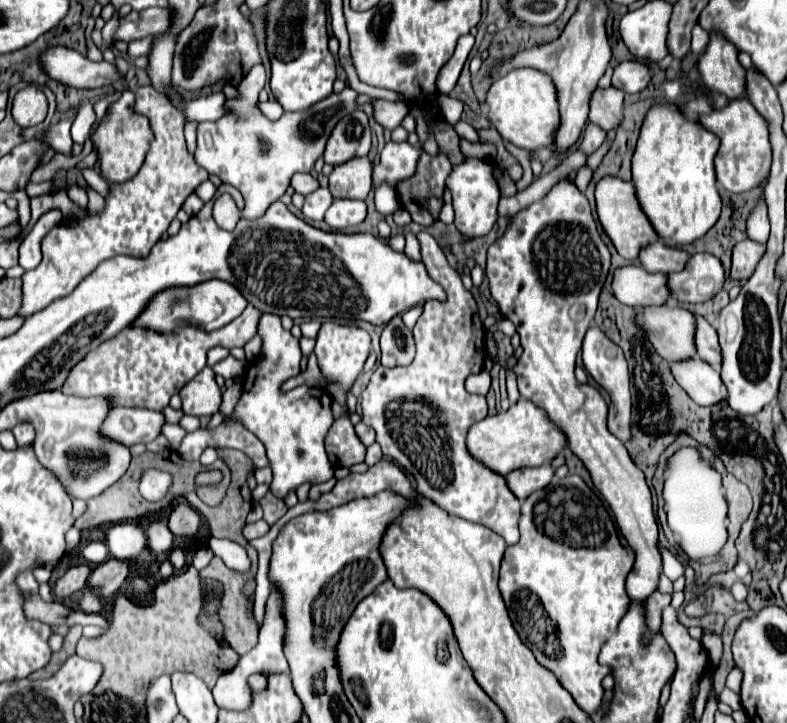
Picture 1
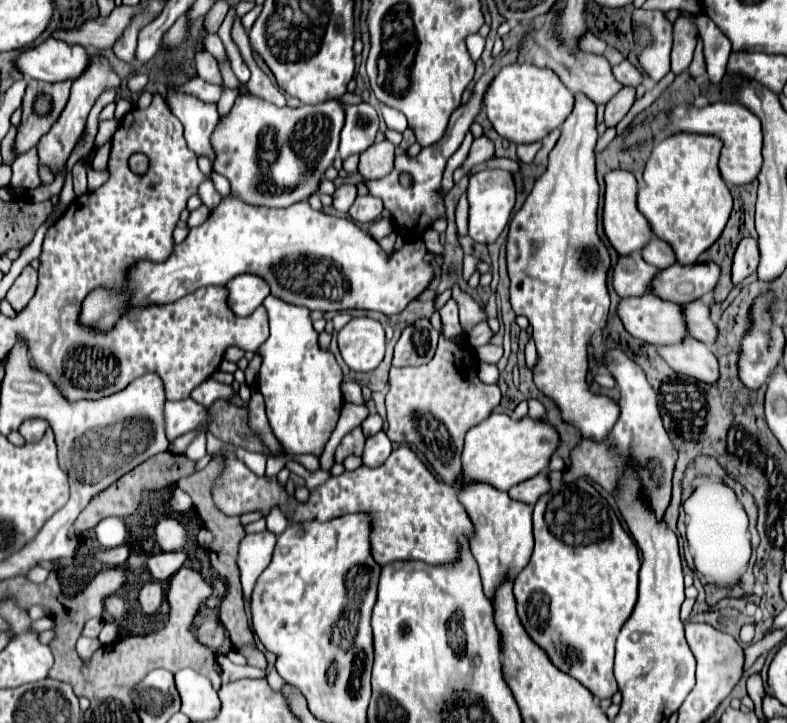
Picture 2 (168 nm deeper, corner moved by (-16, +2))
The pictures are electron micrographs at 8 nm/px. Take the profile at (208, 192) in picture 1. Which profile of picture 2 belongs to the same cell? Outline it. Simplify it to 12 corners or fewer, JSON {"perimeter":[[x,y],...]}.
{"perimeter":[[204,180],[198,196],[208,210],[220,204],[220,194],[212,180]]}

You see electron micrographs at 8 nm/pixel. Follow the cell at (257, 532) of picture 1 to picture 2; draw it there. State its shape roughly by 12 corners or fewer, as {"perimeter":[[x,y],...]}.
{"perimeter":[[268,530],[240,542],[236,564],[248,609],[254,584],[270,564]]}

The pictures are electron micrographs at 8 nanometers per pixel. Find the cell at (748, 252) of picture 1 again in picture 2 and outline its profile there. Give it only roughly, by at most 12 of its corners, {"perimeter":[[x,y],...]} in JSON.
{"perimeter":[[742,238],[732,260],[738,284],[758,268],[758,242]]}

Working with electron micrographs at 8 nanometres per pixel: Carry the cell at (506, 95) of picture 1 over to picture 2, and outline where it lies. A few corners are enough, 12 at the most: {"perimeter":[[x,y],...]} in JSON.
{"perimeter":[[508,64],[482,108],[502,138],[540,142],[574,94],[548,68]]}

